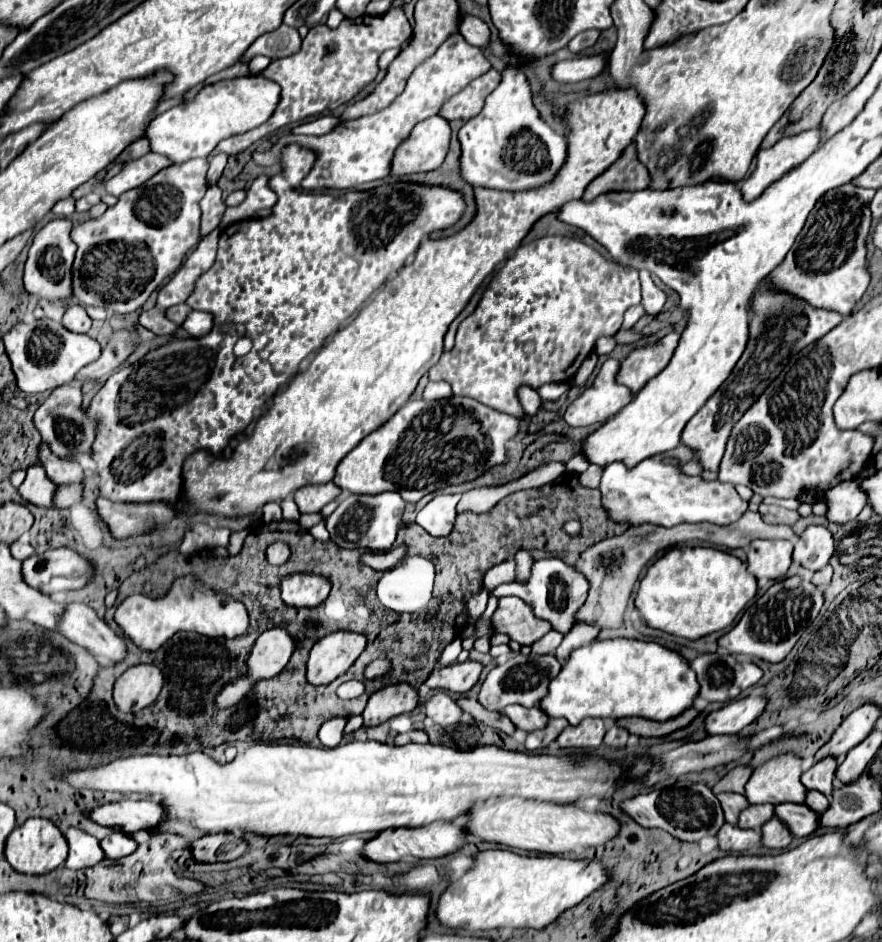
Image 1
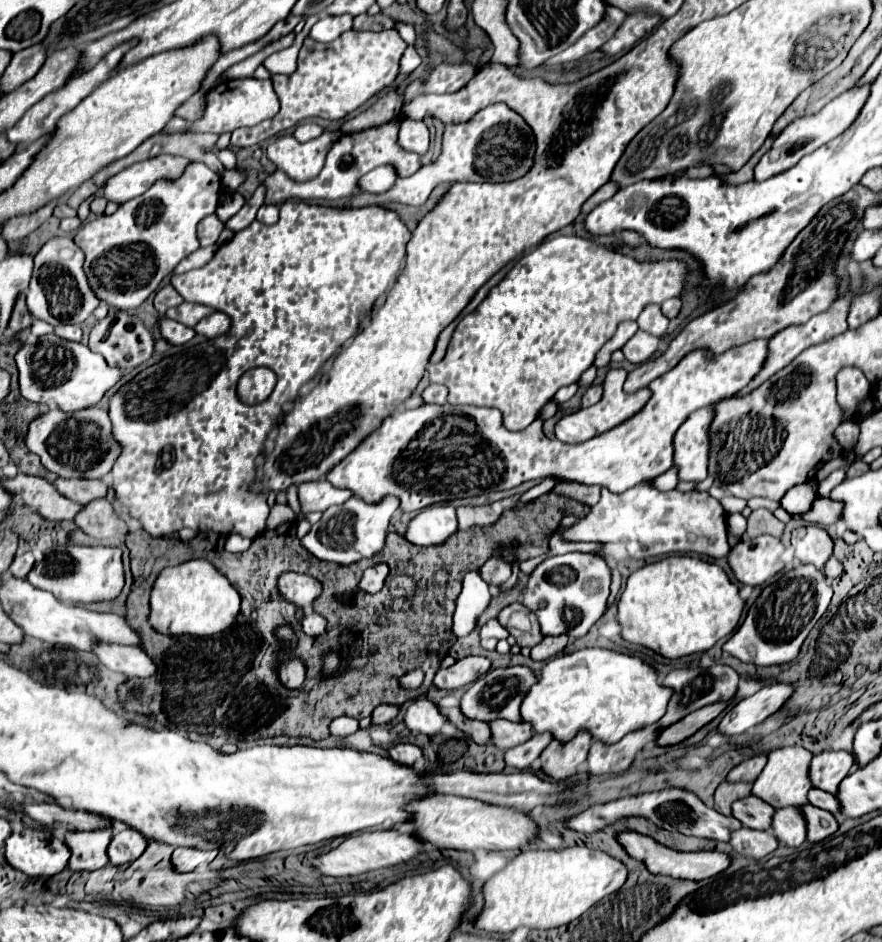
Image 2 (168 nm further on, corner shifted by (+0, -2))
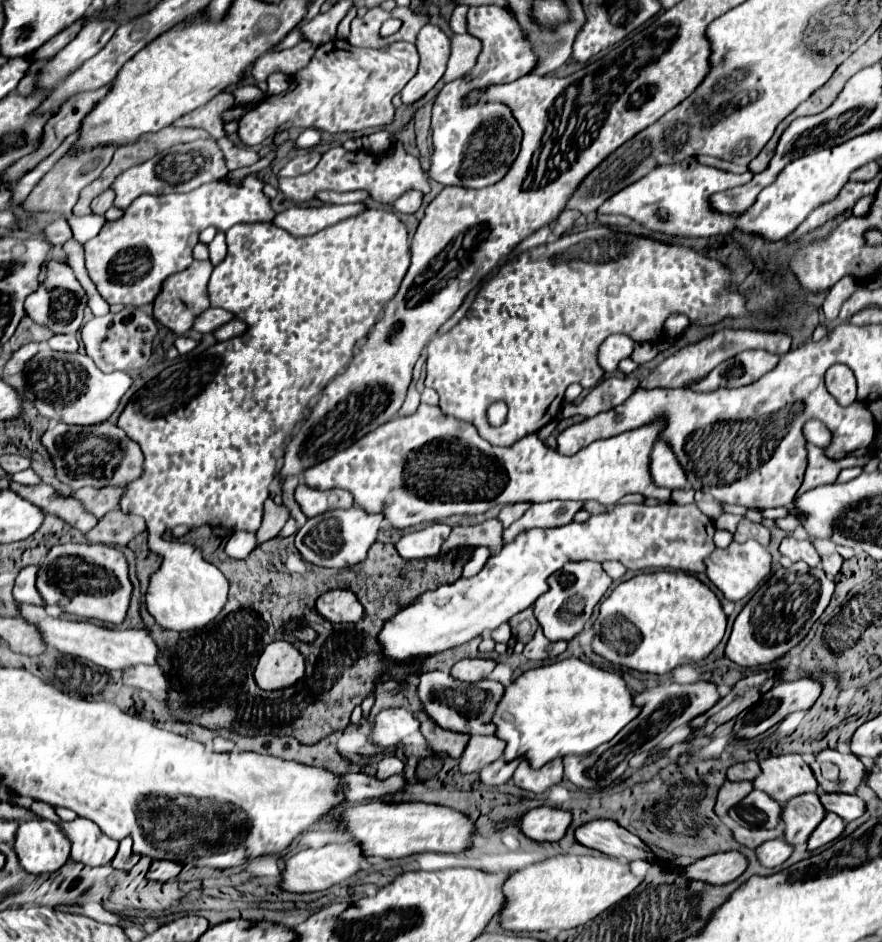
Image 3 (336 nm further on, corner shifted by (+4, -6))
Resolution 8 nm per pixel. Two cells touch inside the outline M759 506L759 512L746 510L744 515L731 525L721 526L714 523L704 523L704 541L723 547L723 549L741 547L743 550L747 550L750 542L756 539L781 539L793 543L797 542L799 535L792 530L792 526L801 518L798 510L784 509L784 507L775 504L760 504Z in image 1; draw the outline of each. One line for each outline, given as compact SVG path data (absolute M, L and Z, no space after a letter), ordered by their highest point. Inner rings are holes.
M760 504L760 516L767 524L782 524L793 526L801 518L798 510L790 510L775 504Z
M746 510L744 515L731 525L704 523L704 541L723 549L741 547L747 550L750 542L756 539L781 539L795 543L799 535L792 530L792 526L767 524L762 520L760 512L750 510Z

